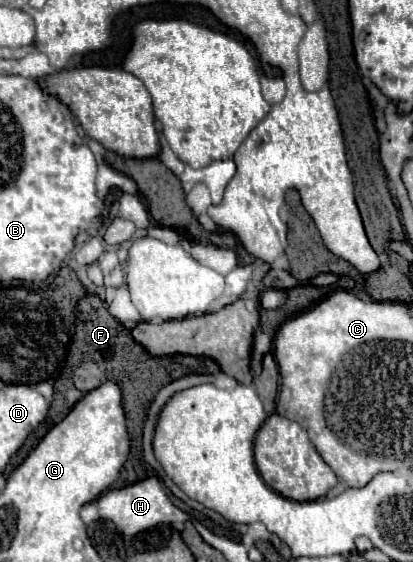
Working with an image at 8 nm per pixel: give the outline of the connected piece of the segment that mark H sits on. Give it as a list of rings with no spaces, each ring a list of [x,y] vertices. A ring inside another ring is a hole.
[[[148,477],[144,481],[128,485],[124,489],[106,491],[106,493],[102,493],[96,499],[96,507],[98,507],[102,519],[112,521],[124,535],[130,535],[130,537],[136,535],[136,533],[140,533],[140,531],[146,531],[146,529],[150,529],[150,527],[154,527],[158,523],[183,523],[191,519],[188,514],[180,511],[170,501],[170,497],[166,495],[162,483],[156,477]]]

